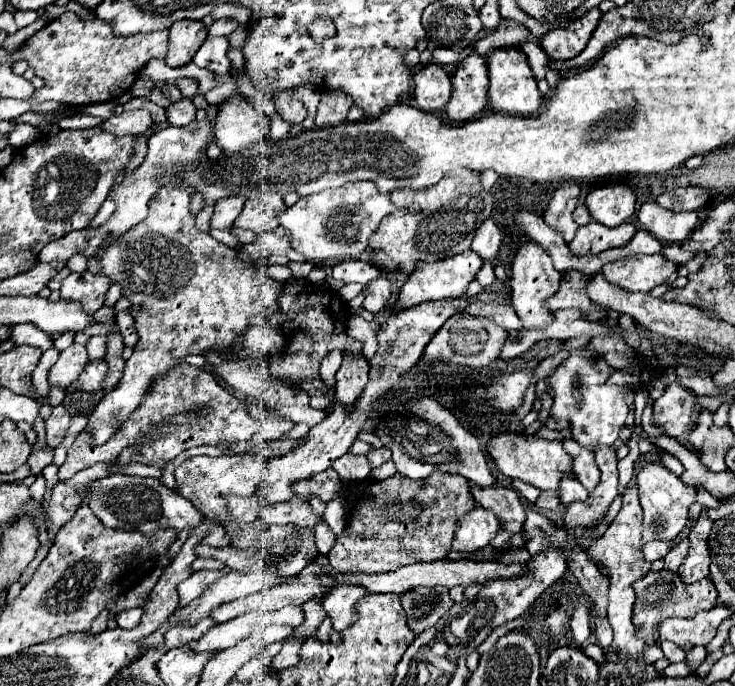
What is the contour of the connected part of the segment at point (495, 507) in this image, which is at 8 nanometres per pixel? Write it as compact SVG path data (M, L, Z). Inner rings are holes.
M473 486L473 498L483 506L497 514L501 520L499 534L491 540L497 550L505 550L509 546L511 536L523 534L523 526L527 520L527 508L521 502L519 494L513 488L493 486L493 488L479 488Z

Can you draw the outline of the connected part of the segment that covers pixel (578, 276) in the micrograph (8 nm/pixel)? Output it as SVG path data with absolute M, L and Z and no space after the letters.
M573 270L573 274L569 274L567 282L561 284L561 290L557 290L557 294L553 294L551 298L547 298L545 306L555 310L565 310L565 308L577 308L583 310L585 318L589 322L605 316L605 312L599 312L595 304L591 304L591 300L587 298L585 292L585 282L587 282L587 274Z

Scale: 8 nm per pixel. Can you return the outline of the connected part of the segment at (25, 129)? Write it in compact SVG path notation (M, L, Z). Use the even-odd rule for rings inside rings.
M20 123L17 124L15 130L9 134L8 141L12 146L25 147L35 142L35 140L38 140L39 135L41 138L43 133L41 130L39 131L38 128L27 123Z

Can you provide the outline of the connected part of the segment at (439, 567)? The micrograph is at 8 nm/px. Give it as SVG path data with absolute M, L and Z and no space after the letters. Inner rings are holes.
M448 559L435 560L435 562L421 562L421 564L409 564L409 566L403 566L395 572L385 572L385 574L357 574L357 572L351 572L351 574L345 574L345 584L359 584L359 586L367 586L369 592L373 594L385 594L385 592L393 592L393 594L403 594L415 586L427 586L427 588L433 588L433 586L447 586L447 588L453 588L457 584L461 586L469 586L473 582L479 582L483 584L487 578L495 578L495 576L515 576L523 570L521 564L511 564L511 566L505 566L505 564L499 564L499 562L471 562L471 560L457 560L457 562L449 562Z

